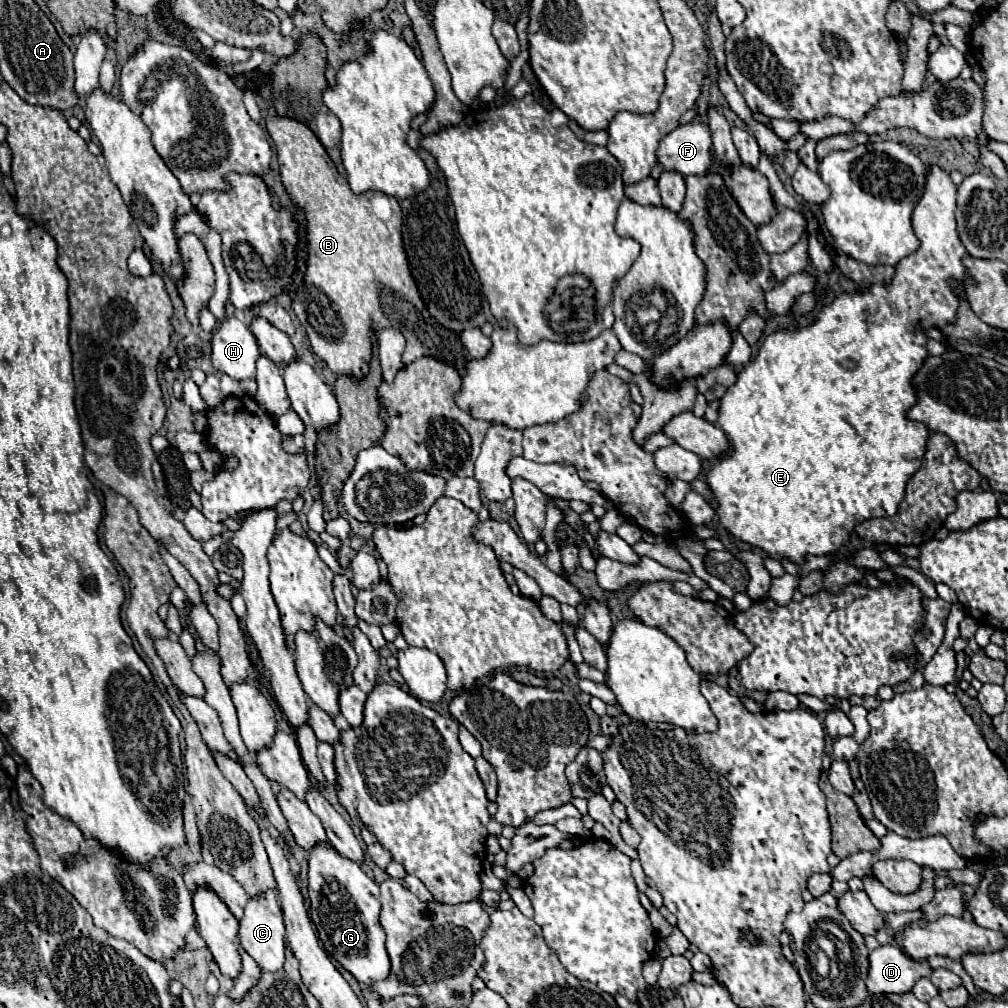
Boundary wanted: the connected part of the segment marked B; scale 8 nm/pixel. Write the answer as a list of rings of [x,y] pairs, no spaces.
[[[268,117],[268,133],[278,149],[282,183],[306,219],[306,273],[292,309],[304,325],[312,351],[336,375],[362,377],[370,361],[370,327],[396,327],[406,337],[402,361],[408,365],[422,355],[452,363],[464,375],[466,351],[460,339],[436,323],[416,291],[402,247],[402,213],[392,196],[382,192],[356,195],[338,173],[318,137],[290,117]]]

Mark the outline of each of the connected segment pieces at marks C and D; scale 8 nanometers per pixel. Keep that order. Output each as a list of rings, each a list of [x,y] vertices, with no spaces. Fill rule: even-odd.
[[[268,891],[264,897],[248,901],[246,913],[238,929],[242,949],[258,963],[262,971],[280,971],[284,967],[284,921],[282,909],[274,891]]]
[[[880,945],[868,955],[870,967],[866,977],[868,993],[908,993],[914,983],[932,973],[930,965],[908,959],[898,945]]]

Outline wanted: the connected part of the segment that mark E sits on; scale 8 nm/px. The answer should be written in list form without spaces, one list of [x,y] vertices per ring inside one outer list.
[[[936,163],[928,165],[924,193],[922,193],[922,197],[912,213],[912,227],[914,227],[916,237],[920,239],[920,247],[918,247],[918,251],[914,251],[912,255],[908,255],[906,259],[902,259],[896,265],[896,277],[894,277],[892,285],[890,287],[874,285],[864,293],[844,293],[844,295],[836,297],[836,301],[832,305],[824,307],[818,313],[818,319],[814,325],[808,325],[808,327],[796,329],[796,331],[772,333],[770,337],[764,339],[758,357],[754,361],[750,361],[750,365],[742,373],[738,373],[736,383],[728,387],[726,395],[722,397],[720,409],[718,409],[718,425],[720,425],[720,429],[724,429],[724,433],[728,435],[728,439],[732,443],[732,455],[724,457],[720,463],[716,463],[706,473],[706,483],[712,489],[712,495],[716,501],[718,525],[724,527],[738,541],[744,541],[752,547],[762,549],[768,557],[772,557],[776,561],[788,559],[788,561],[800,565],[806,561],[806,555],[832,555],[832,553],[836,553],[842,547],[842,543],[846,541],[848,533],[852,533],[852,529],[858,523],[872,519],[872,517],[894,517],[896,515],[898,503],[904,497],[906,481],[918,471],[920,461],[922,461],[924,451],[926,451],[926,437],[930,435],[922,423],[906,419],[906,411],[916,403],[910,379],[920,369],[924,359],[928,357],[928,351],[926,351],[928,337],[920,331],[928,329],[928,327],[940,327],[940,325],[954,321],[956,309],[958,309],[958,299],[952,293],[948,281],[956,279],[958,283],[962,283],[962,279],[964,279],[962,257],[966,255],[966,251],[958,239],[956,221],[954,221],[956,191],[958,191],[958,187],[952,183],[952,177],[946,169],[942,169]]]

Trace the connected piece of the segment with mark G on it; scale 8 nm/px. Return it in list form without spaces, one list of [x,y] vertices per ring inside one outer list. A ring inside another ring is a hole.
[[[318,843],[314,845],[308,857],[308,891],[310,891],[310,917],[318,929],[318,937],[322,939],[326,951],[340,963],[344,969],[348,969],[360,983],[372,985],[378,979],[386,979],[390,971],[390,959],[384,947],[386,935],[378,921],[380,917],[380,899],[378,899],[378,885],[374,879],[370,879],[358,863],[350,861],[348,857],[340,855],[330,843]]]

